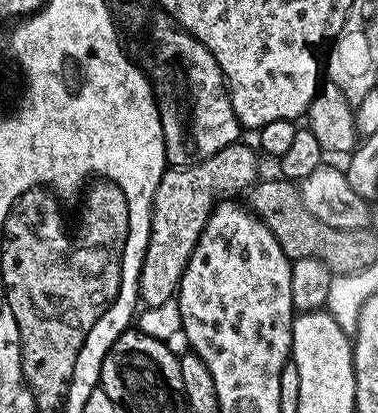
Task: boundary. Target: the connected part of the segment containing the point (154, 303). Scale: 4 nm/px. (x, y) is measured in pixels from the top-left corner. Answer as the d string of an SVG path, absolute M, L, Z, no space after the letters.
M242 144L224 147L211 157L199 160L199 165L190 165L187 169L167 167L162 173L150 201L150 234L138 280L138 300L145 308L160 307L160 303L175 300L188 259L208 223L216 198L230 199L238 195L234 193L245 194L259 180L259 154Z

